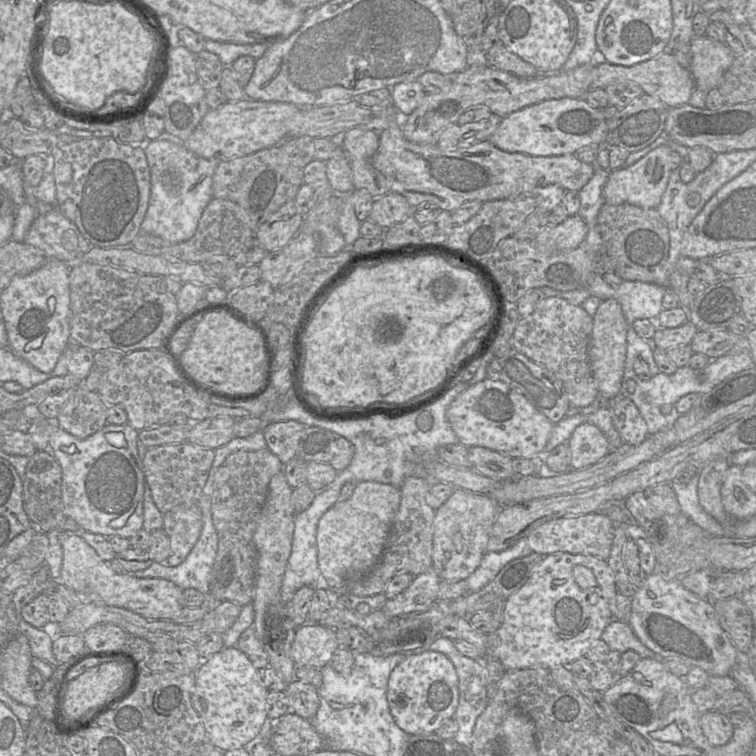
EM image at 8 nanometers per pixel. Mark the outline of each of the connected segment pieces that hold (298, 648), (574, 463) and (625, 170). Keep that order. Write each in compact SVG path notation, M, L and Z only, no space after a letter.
M307 621L296 628L292 643L292 658L296 667L321 669L330 664L334 652L339 647L333 628Z
M587 422L574 429L566 444L570 452L569 470L589 467L601 461L610 452L604 434Z
M659 146L633 165L612 170L603 188L604 203L611 205L631 204L640 208L656 209L667 187L672 172L672 149Z

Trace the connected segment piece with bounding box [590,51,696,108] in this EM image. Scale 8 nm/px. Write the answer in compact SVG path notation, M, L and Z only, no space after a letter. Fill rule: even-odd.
M665 51L656 58L638 63L633 66L621 66L602 61L599 57L594 60L590 90L605 88L615 81L631 81L639 85L644 93L660 99L669 108L682 106L688 103L692 92L696 89L695 82L689 71L684 68L673 55Z

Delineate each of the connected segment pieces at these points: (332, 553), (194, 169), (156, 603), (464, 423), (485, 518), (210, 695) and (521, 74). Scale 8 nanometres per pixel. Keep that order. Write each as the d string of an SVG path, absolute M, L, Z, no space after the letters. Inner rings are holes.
M359 482L349 499L337 501L324 513L317 525L316 540L318 565L326 588L342 591L350 581L363 577L378 563L400 501L399 487Z
M164 132L158 139L146 140L143 149L150 170L150 200L141 223L141 233L152 234L176 244L191 239L203 211L213 197L213 175L219 161L197 156L183 144L184 140Z
M59 531L63 559L58 577L66 587L79 594L83 600L100 605L116 606L131 610L152 620L174 620L182 609L182 592L173 582L162 578L138 578L116 573L83 538L72 531Z
M489 378L460 393L448 406L446 418L459 444L525 459L539 457L554 425L516 389Z
M455 489L435 510L432 567L440 580L449 582L465 580L476 570L486 552L489 533L499 509L489 495Z
M224 647L204 659L195 671L191 702L212 744L221 751L249 747L268 719L268 689L257 669L237 647Z
M502 43L492 46L485 55L488 66L511 73L519 78L530 79L545 74L540 72L536 75L538 70L533 65L510 52Z

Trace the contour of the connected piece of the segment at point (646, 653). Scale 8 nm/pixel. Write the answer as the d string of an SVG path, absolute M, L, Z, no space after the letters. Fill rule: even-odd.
M613 620L601 635L611 650L624 653L628 650L637 652L642 658L657 658L655 652L645 646L635 635L630 625L626 622Z

